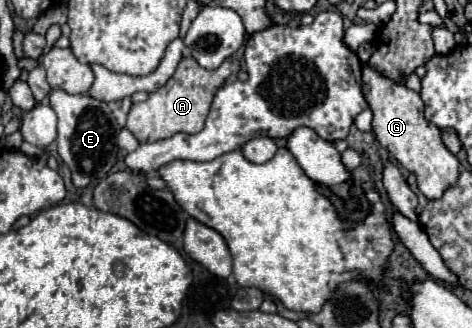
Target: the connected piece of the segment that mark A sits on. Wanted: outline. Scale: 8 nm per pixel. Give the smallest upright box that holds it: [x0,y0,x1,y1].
[126,57,240,143]

